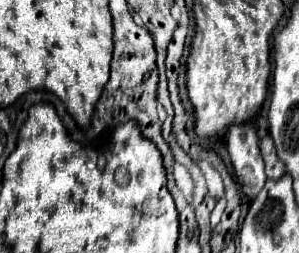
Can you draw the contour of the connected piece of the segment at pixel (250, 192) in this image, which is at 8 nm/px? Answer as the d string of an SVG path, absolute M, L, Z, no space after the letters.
M253 123L231 125L227 131L227 151L235 167L237 181L243 187L243 193L253 199L267 179L263 171L263 157L259 151L259 137L255 125Z

